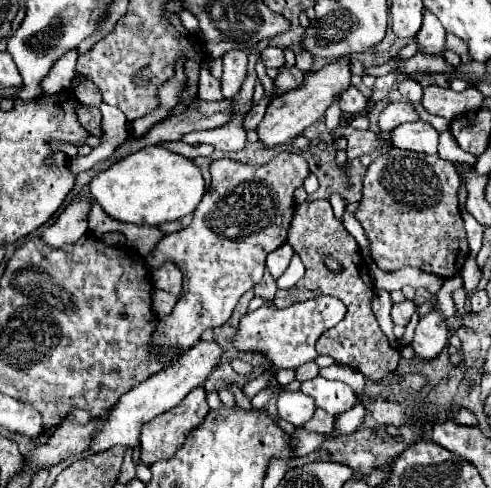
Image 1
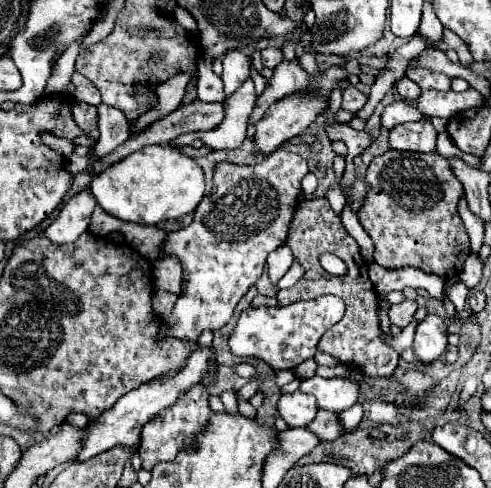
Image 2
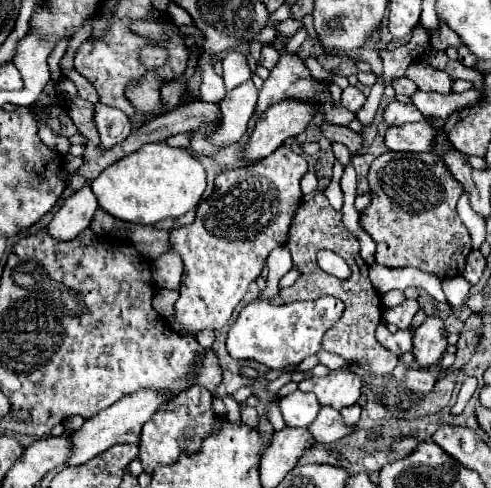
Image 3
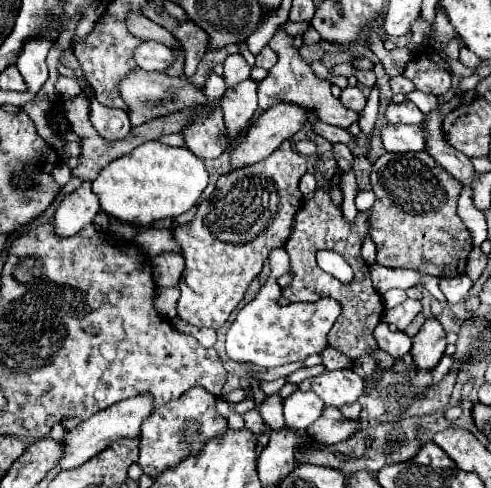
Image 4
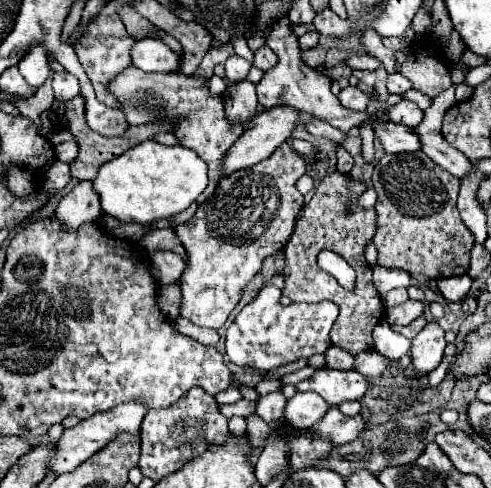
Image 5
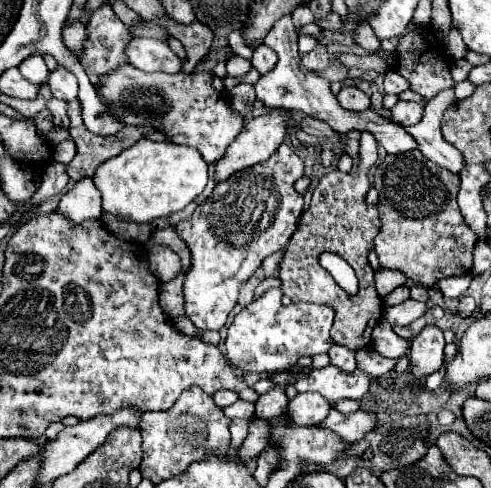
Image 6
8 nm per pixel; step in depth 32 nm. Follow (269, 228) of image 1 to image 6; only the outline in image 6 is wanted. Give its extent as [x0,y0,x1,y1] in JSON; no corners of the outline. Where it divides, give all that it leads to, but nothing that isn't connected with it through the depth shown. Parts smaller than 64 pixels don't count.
[176,144,304,332]

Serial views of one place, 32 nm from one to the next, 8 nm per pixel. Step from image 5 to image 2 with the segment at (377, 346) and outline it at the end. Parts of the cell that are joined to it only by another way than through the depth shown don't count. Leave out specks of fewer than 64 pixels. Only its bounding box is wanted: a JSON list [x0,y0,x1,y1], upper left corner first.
[380,318,416,354]

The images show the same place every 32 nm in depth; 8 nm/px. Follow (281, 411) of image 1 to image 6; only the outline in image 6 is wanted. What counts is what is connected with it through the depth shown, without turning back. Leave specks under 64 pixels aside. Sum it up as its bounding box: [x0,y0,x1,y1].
[288,392,332,426]

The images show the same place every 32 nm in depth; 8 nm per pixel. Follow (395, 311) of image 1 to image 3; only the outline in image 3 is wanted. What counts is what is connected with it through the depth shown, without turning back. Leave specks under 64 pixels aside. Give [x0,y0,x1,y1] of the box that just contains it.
[384,300,420,330]

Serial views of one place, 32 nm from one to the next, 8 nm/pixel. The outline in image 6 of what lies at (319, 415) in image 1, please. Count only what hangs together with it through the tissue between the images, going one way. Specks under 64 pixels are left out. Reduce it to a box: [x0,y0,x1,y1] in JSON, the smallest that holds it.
[320,408,378,442]

